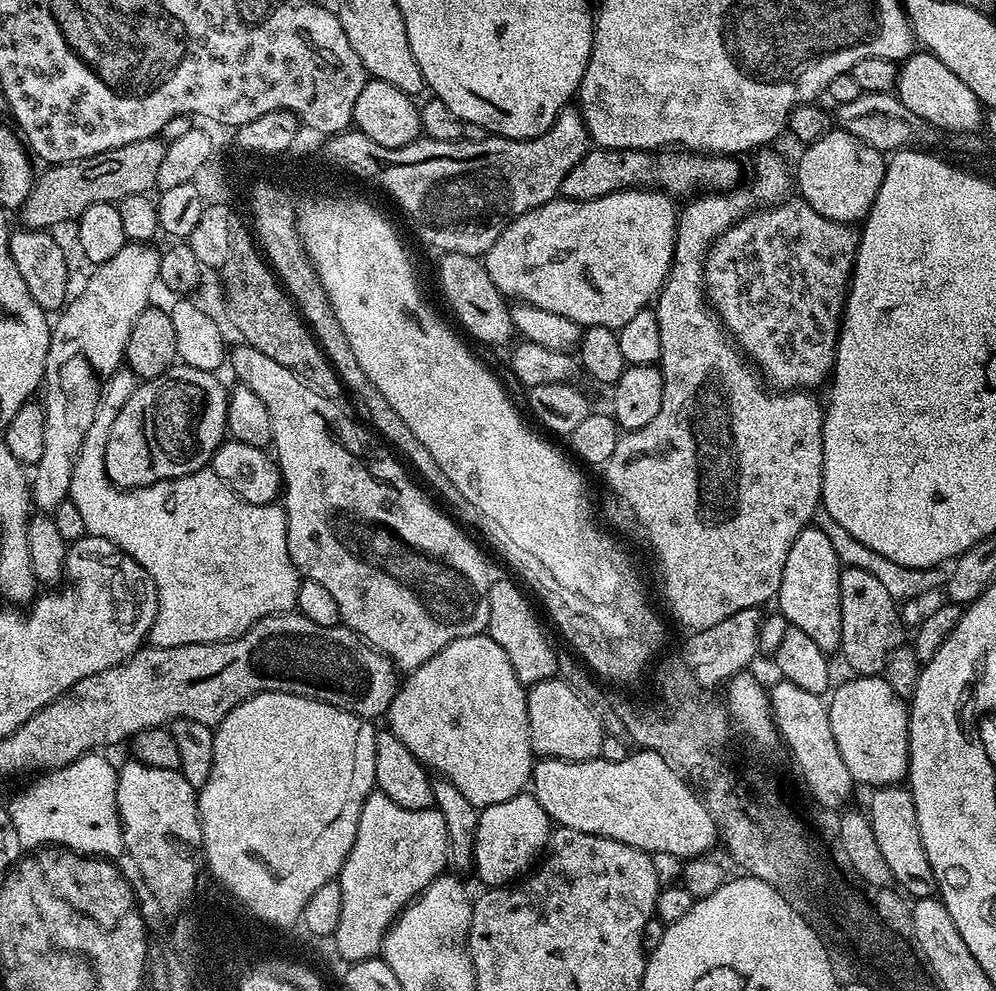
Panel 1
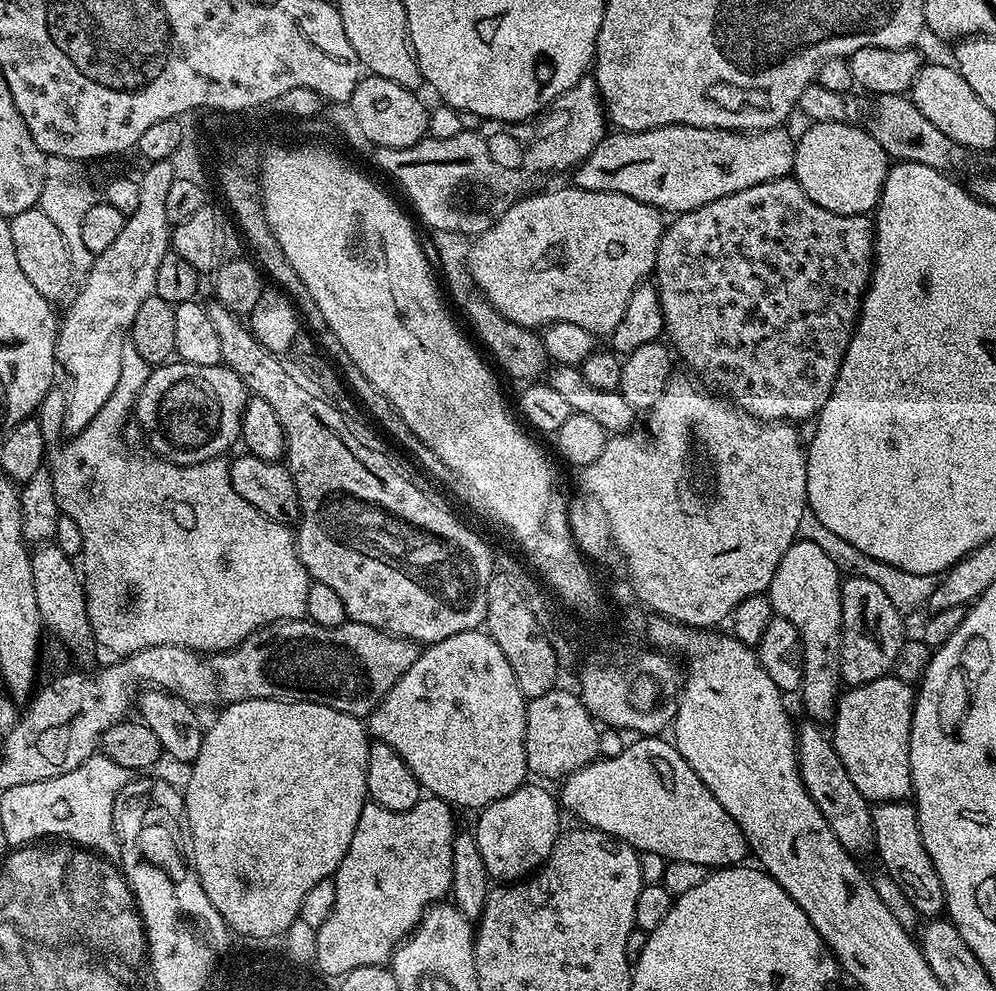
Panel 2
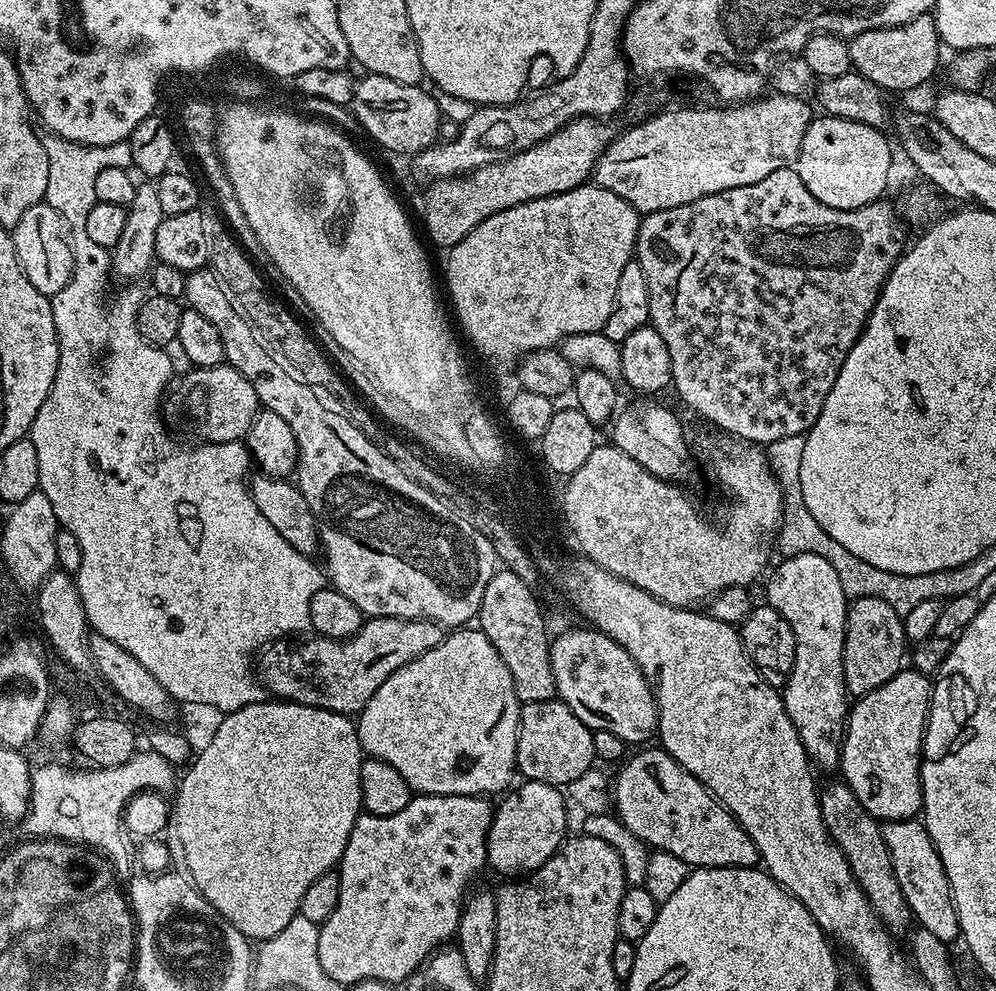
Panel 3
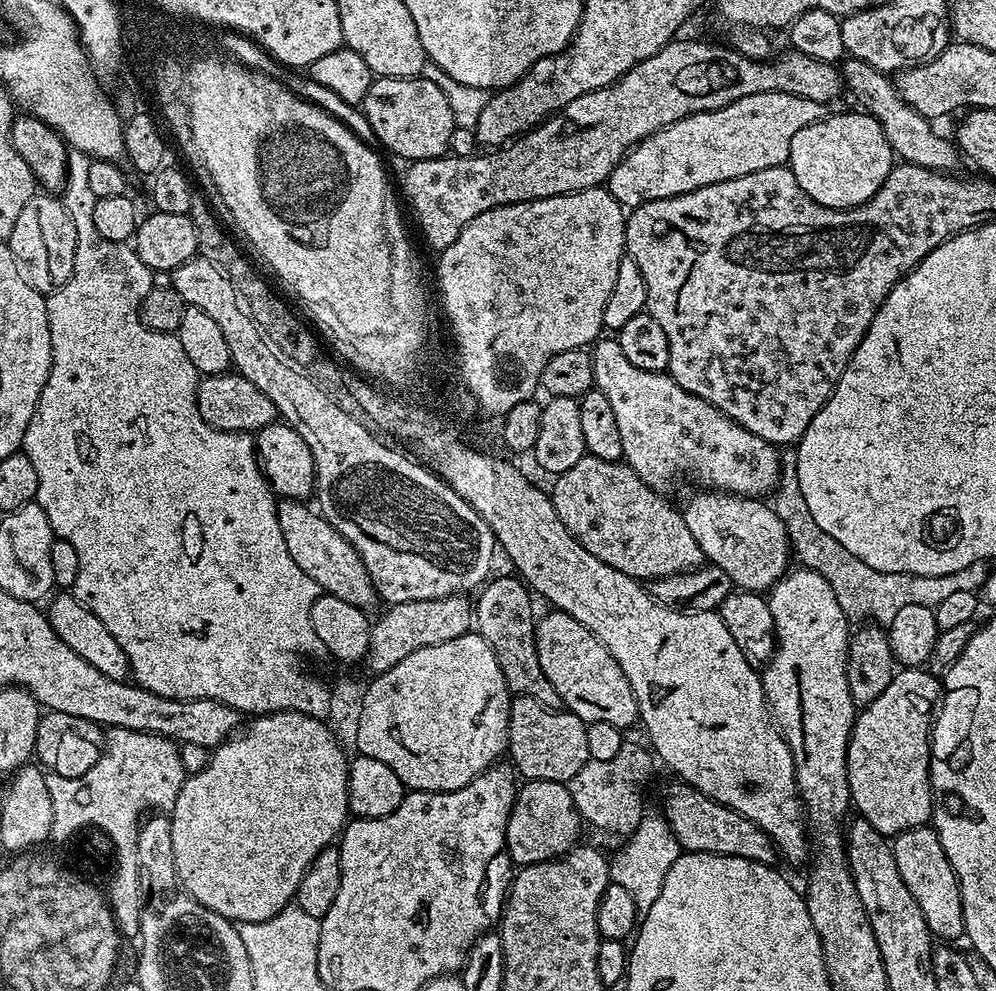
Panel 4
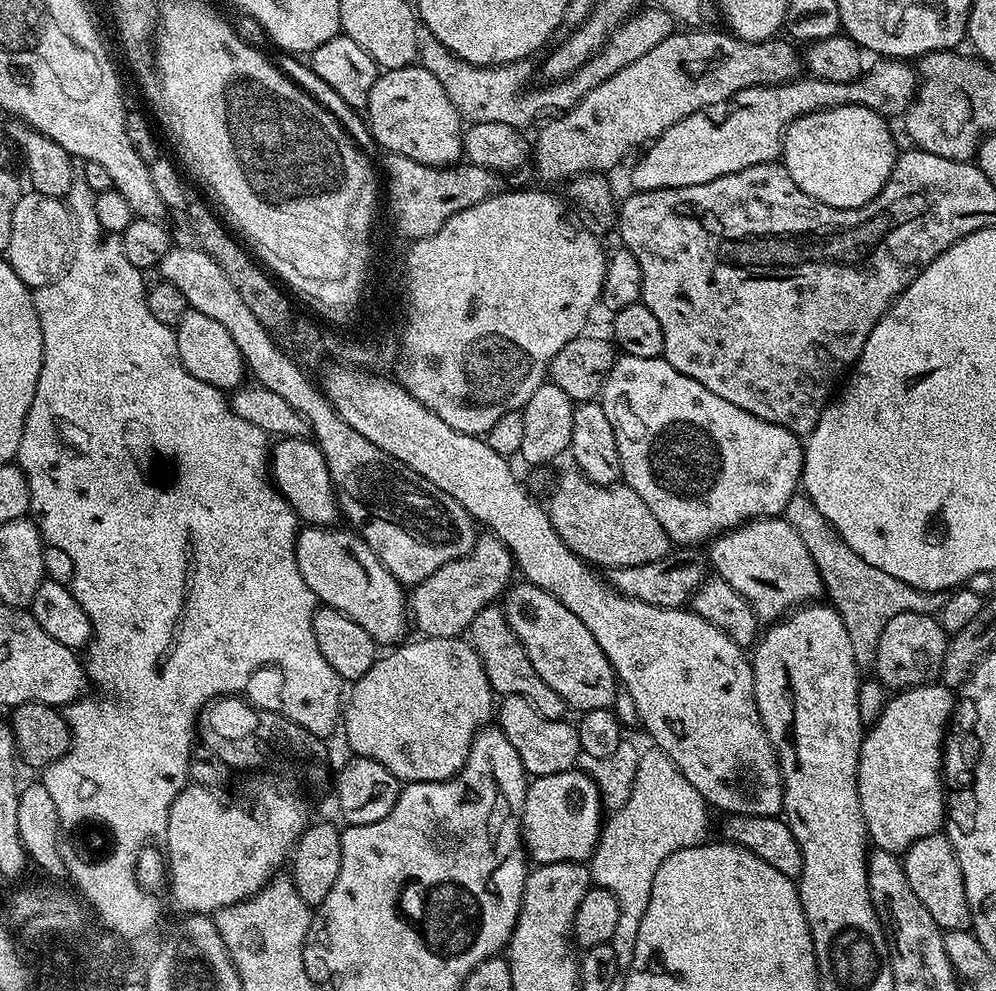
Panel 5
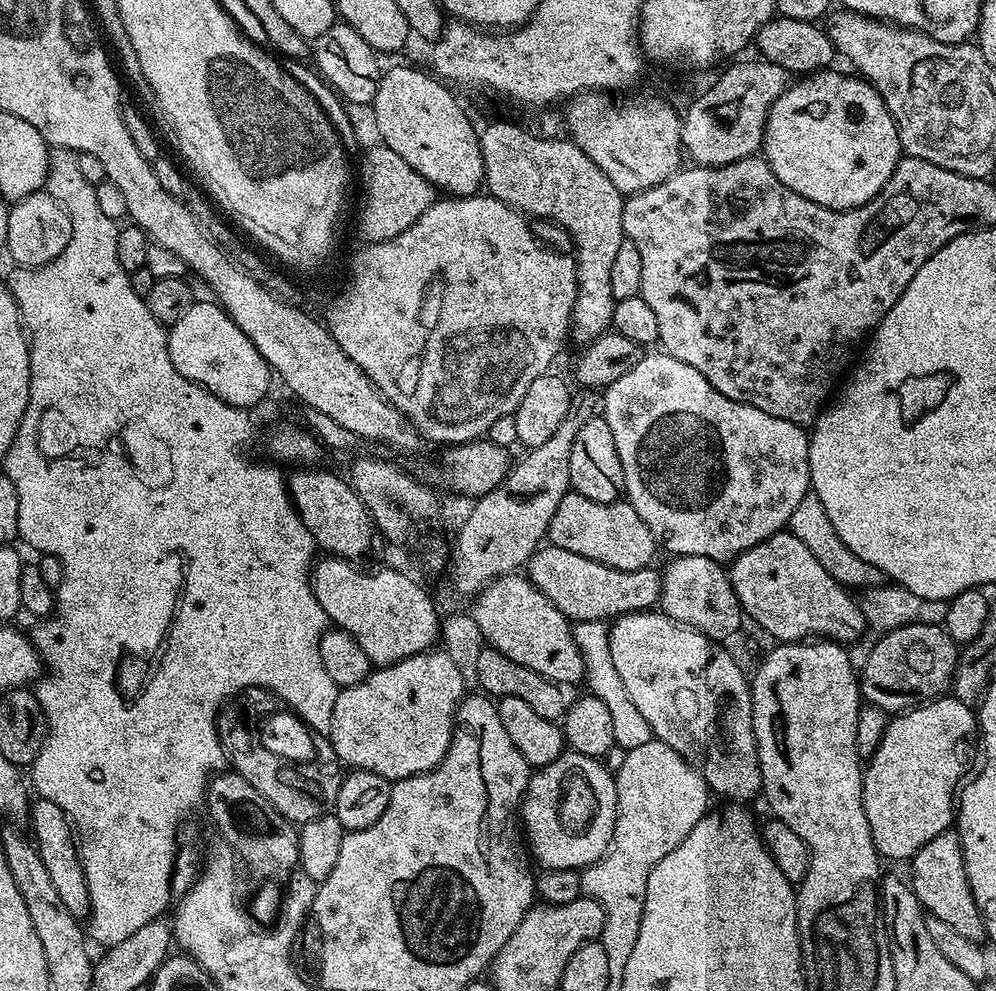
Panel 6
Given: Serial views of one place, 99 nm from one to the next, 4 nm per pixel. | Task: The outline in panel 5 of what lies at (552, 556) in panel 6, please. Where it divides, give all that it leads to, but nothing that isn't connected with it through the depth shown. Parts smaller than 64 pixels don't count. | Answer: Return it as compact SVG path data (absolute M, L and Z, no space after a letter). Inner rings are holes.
M676 550L658 562L611 569L606 579L616 591L631 600L659 608L684 608L691 601L692 595L700 589L709 572L710 565L703 551Z

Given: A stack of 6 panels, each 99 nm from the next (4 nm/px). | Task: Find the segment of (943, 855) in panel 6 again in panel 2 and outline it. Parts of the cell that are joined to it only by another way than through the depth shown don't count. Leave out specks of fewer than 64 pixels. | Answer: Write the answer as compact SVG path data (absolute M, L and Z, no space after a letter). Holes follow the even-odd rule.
M886 800L877 803L872 810L874 822L875 855L880 855L884 863L883 871L910 898L910 902L921 917L936 918L945 911L944 887L938 878L938 870L934 870L934 862L930 862L930 854L926 854L926 846L920 833L920 819L916 813L915 803L908 800Z

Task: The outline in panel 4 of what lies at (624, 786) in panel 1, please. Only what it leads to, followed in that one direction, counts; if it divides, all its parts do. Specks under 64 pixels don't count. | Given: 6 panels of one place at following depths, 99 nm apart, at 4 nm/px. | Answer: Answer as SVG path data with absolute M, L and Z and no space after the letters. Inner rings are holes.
M675 783L664 792L662 815L684 852L716 852L720 856L750 858L763 864L777 863L776 843L754 822L750 822L750 818L742 818L742 814L703 796L697 788L692 788L689 784Z

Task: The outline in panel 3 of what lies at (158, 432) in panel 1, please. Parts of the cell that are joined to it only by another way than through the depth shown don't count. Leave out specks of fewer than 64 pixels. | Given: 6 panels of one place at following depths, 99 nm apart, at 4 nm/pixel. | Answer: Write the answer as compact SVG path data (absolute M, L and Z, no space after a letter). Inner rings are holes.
M226 362L209 368L193 367L188 371L192 372L186 373L181 380L179 377L167 389L162 400L163 419L173 429L185 424L196 435L193 437L205 444L243 441L262 408L258 394L254 394L254 386Z

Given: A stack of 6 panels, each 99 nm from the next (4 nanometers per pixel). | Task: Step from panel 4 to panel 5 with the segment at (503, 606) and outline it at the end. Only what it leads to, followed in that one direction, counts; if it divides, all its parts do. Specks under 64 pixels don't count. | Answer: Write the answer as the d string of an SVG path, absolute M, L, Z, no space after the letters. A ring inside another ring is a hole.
M491 607L478 610L478 614L474 614L474 622L470 622L466 636L486 670L486 678L490 682L493 693L501 697L526 698L536 707L538 714L542 714L542 718L565 719L566 705L558 690L550 690L550 686L546 686L546 682L538 678L538 670L530 666L530 658L526 658L526 650L514 634L514 630L510 630L508 621L500 614L496 614L492 620L492 611Z

